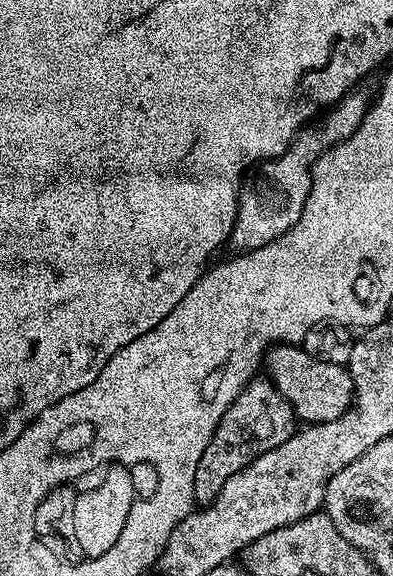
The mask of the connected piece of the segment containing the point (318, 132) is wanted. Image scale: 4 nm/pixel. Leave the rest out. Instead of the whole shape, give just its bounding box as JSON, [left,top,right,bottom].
[230,91,370,251]

